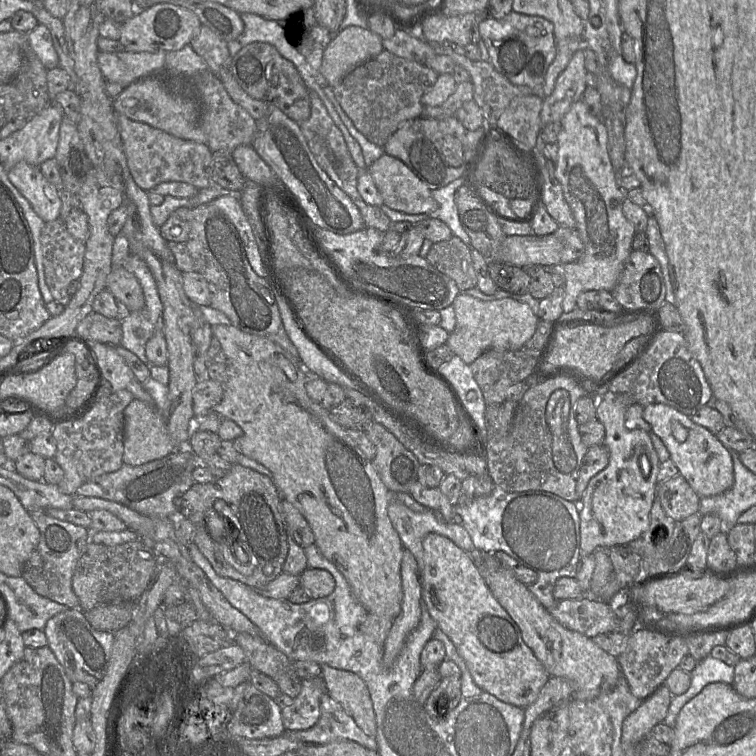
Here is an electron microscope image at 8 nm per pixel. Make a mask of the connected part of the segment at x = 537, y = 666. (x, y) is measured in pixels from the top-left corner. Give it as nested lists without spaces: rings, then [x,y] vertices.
[[[428,534],[423,553],[422,601],[437,627],[452,641],[479,688],[525,710],[550,676],[523,641],[518,625],[495,599],[472,557],[450,539]]]

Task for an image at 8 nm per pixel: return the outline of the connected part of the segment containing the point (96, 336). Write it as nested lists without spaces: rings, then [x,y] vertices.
[[[94,311],[79,322],[76,333],[90,342],[100,342],[115,347],[121,345],[121,321],[107,318]]]

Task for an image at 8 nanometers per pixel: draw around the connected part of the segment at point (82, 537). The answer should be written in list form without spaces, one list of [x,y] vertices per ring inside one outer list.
[[[34,511],[30,515],[40,532],[40,540],[24,566],[22,577],[37,594],[68,608],[80,608],[72,588],[72,576],[83,548],[91,541],[90,530],[55,519],[44,511]]]

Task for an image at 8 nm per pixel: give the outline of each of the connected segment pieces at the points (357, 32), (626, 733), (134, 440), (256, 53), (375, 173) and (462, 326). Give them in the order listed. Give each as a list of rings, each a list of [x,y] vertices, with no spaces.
[[[349,26],[342,31],[333,33],[333,39],[324,49],[320,72],[331,87],[337,86],[343,78],[360,64],[374,58],[384,48],[382,38],[368,27]]]
[[[664,684],[643,700],[641,705],[623,721],[622,746],[636,747],[651,735],[654,726],[664,721],[671,699],[672,694]]]
[[[134,399],[124,410],[123,463],[139,466],[177,450],[163,414],[154,405]]]
[[[252,42],[232,57],[230,70],[242,89],[251,97],[278,107],[291,120],[300,124],[311,114],[308,89],[292,62],[269,43]]]
[[[383,154],[369,168],[384,205],[405,214],[431,214],[439,205],[432,191],[400,160]]]
[[[460,292],[453,302],[456,325],[446,344],[471,365],[488,350],[518,350],[534,335],[539,317],[531,307],[512,298],[483,301]]]

